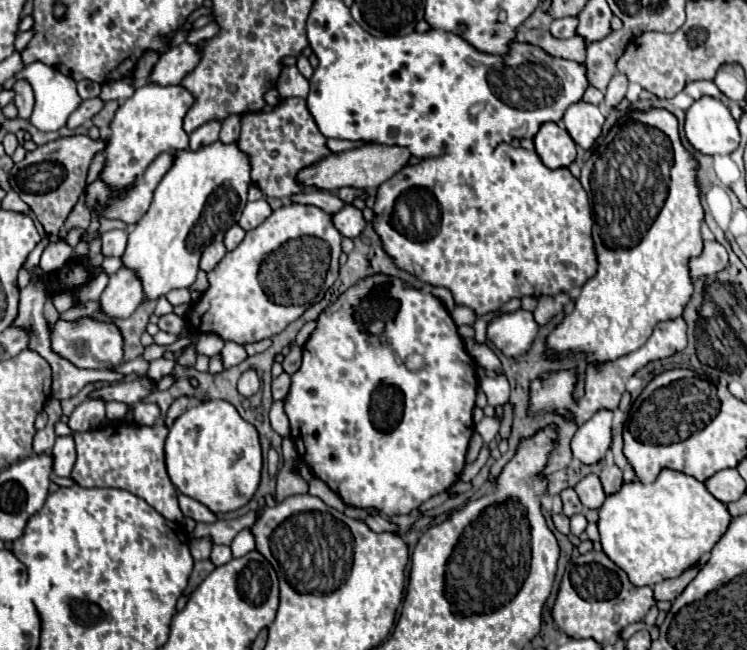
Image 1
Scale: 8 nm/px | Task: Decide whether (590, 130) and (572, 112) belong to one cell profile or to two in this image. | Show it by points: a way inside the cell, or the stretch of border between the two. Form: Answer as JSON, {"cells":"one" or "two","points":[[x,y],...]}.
{"cells":"one","points":[[584,118]]}

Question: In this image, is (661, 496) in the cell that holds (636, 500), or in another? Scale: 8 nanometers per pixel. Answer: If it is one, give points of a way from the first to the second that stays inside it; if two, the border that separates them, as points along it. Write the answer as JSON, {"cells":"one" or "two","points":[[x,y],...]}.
{"cells":"one","points":[[649,499]]}

